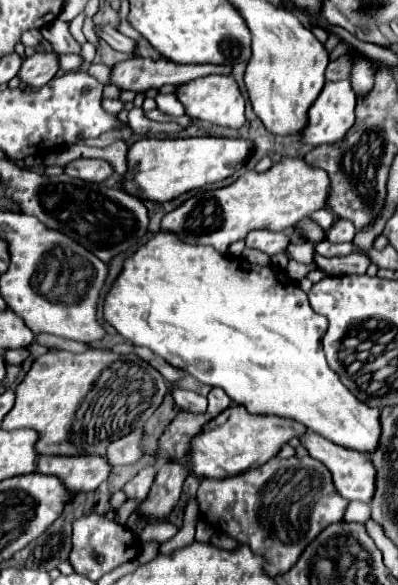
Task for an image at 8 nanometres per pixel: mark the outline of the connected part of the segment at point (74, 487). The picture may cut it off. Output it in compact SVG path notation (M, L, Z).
M41 457L35 473L55 475L71 495L95 491L111 473L105 457Z

